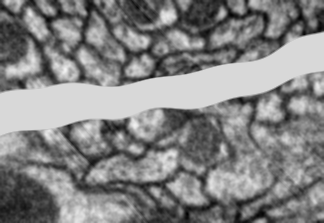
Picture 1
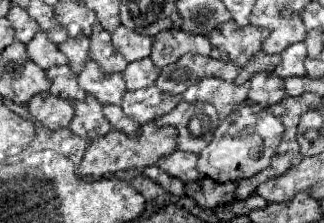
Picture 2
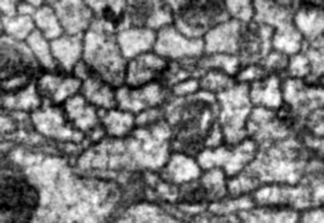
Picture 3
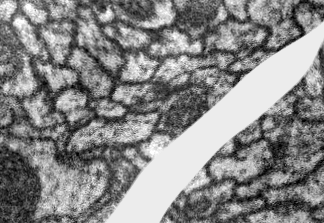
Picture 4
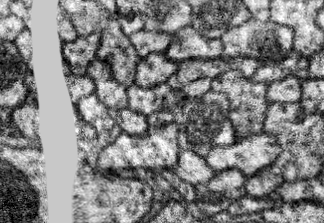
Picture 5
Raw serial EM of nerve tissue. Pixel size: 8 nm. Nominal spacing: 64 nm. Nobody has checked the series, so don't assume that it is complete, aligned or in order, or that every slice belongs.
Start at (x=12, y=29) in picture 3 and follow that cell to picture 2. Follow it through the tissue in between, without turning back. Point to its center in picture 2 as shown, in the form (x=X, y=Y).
(x=25, y=27)

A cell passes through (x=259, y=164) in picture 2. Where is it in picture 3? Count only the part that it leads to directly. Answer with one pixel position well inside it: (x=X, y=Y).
(x=232, y=161)

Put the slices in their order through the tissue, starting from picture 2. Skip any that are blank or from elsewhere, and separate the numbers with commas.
2, 1, 4, 5, 3

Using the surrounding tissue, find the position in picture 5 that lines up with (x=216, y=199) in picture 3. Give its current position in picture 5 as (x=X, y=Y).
(x=234, y=199)

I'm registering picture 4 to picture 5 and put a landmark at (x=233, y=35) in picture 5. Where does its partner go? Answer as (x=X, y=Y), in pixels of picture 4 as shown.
(x=214, y=33)

